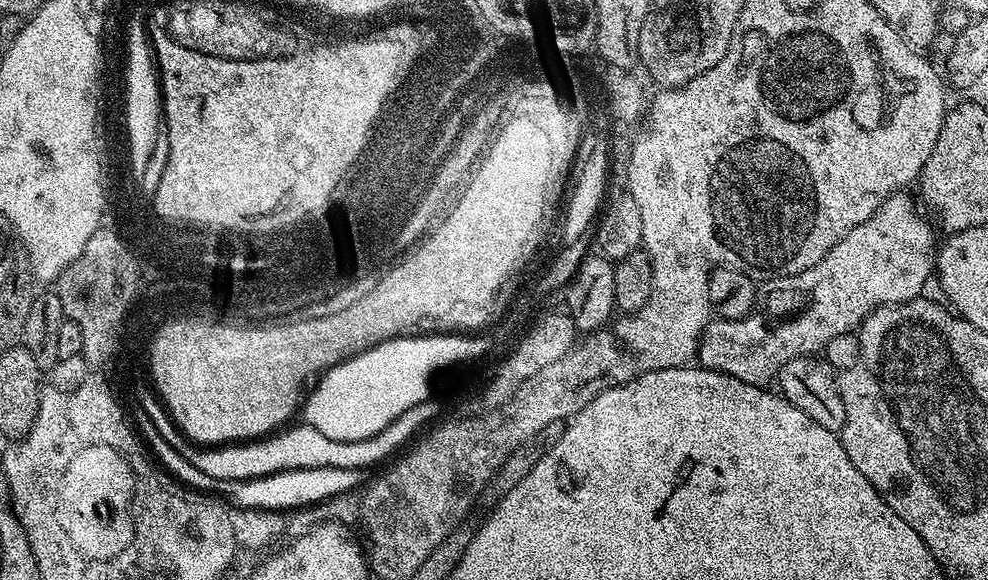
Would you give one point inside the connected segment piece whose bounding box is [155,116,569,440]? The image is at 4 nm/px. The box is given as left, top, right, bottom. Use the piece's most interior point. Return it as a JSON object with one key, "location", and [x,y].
{"location":[221,382]}

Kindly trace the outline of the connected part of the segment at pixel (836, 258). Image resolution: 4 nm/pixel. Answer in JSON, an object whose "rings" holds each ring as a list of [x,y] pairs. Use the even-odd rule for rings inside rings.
{"rings":[[[901,190],[886,198],[875,214],[866,218],[862,226],[854,226],[854,230],[843,236],[822,262],[793,276],[769,279],[768,289],[765,292],[763,289],[762,303],[755,314],[742,320],[713,319],[700,337],[699,367],[724,372],[747,384],[768,386],[771,380],[773,383],[779,377],[786,362],[819,353],[830,338],[859,329],[861,322],[876,309],[917,299],[922,286],[926,286],[926,278],[936,271],[938,232],[927,215],[920,216],[917,201],[912,201],[908,194]]]}

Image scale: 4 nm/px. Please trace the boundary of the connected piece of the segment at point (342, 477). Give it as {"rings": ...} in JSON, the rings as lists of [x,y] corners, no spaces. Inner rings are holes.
{"rings":[[[337,466],[334,468],[287,468],[284,472],[272,472],[269,476],[253,476],[250,480],[216,480],[202,470],[174,470],[171,475],[175,476],[181,484],[194,488],[197,492],[211,494],[223,500],[225,504],[233,504],[235,508],[295,510],[332,502],[335,501],[335,496],[340,496],[343,492],[350,491],[351,488],[357,487],[356,489],[359,489],[365,483],[364,476],[366,476],[366,472],[362,468],[341,468]]]}

